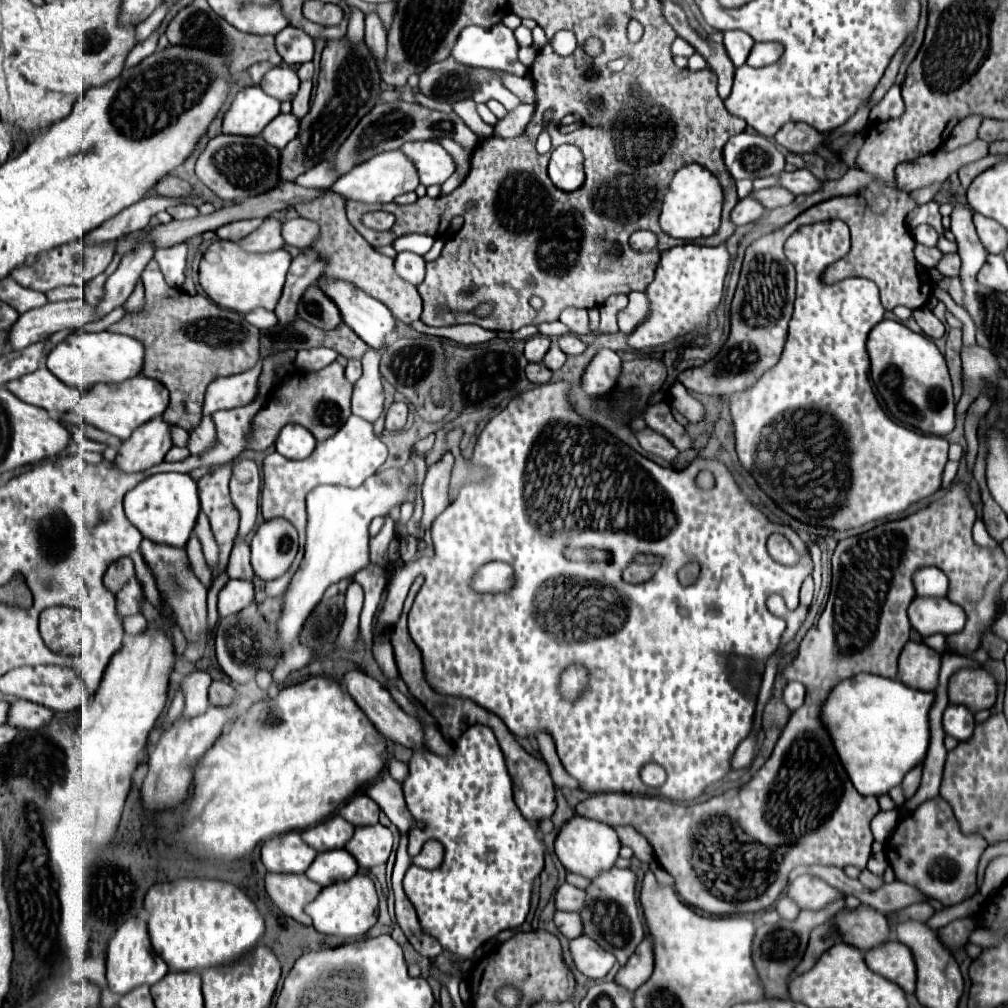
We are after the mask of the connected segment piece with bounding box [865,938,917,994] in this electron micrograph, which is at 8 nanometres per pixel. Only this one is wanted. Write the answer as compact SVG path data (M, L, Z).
M891 938L889 942L885 942L885 946L877 946L877 950L869 950L865 954L865 960L873 972L889 978L891 982L897 982L907 994L915 992L917 966L911 950L905 944Z

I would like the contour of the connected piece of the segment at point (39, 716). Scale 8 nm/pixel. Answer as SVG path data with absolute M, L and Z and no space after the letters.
M17 700L9 708L7 724L19 730L35 730L35 728L45 726L51 720L51 716L53 716L51 710L45 710L27 700Z

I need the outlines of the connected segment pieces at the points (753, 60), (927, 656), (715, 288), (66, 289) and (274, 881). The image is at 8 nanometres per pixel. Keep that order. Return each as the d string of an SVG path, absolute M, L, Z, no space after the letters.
M759 42L753 46L747 64L753 68L761 68L761 66L769 66L773 62L777 62L777 58L781 56L781 44L777 42Z
M907 642L899 658L899 680L917 690L935 692L939 686L941 654L923 642Z
M683 244L665 250L655 270L655 280L645 288L645 296L649 300L649 314L643 322L635 326L633 336L663 336L663 344L667 344L679 336L707 328L711 312L717 310L723 298L729 262L731 256L725 244Z
M61 286L61 288L53 288L47 292L49 300L69 300L69 298L81 298L83 292L79 286Z
M276 872L287 874L267 874L265 878L265 888L267 888L267 894L271 896L271 900L279 906L279 910L285 914L285 916L291 916L293 920L301 922L301 924L311 924L311 918L305 914L305 906L309 902L313 902L317 898L317 894L321 892L321 886L317 882L311 882L305 872L303 874L293 874L293 872Z

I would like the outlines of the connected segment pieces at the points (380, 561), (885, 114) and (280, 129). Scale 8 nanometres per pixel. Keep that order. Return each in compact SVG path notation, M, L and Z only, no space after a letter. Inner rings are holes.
M385 516L385 524L383 524L381 532L379 532L375 538L371 538L371 542L369 542L371 562L373 562L373 564L377 564L377 566L387 566L387 562L389 562L389 560L387 560L387 548L389 548L389 544L391 544L393 536L395 536L395 522L393 522L391 516Z
M893 84L883 100L871 110L871 120L889 120L897 118L903 112L903 98L901 98L901 86Z
M279 114L277 118L273 118L271 122L269 122L269 126L265 126L265 130L261 132L261 136L269 142L269 144L273 144L273 146L277 146L279 150L283 150L295 136L297 136L297 132L299 132L299 118L295 116L295 114Z

